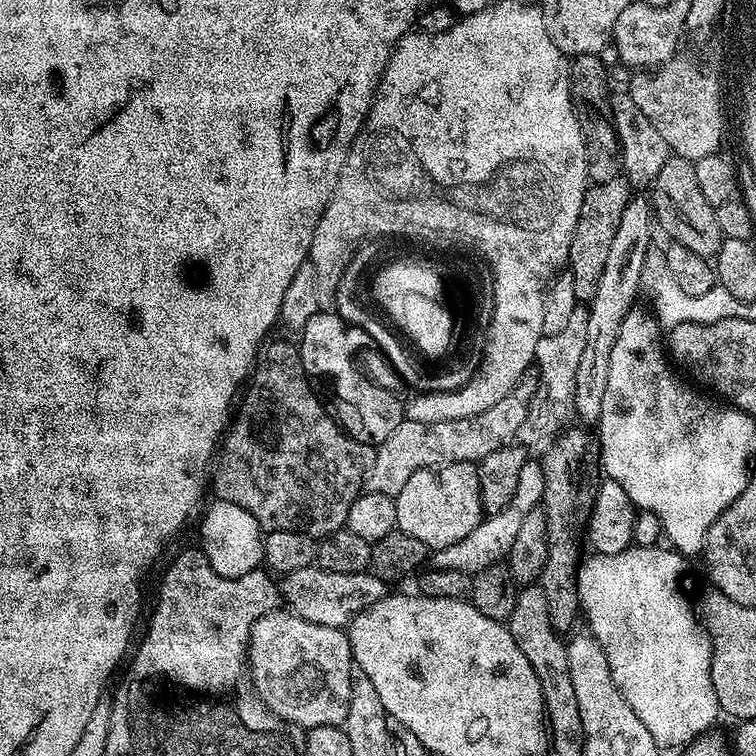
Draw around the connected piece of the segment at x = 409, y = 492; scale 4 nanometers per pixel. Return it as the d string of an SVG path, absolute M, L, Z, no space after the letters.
M447 464L441 468L418 470L394 498L396 526L399 531L418 538L430 550L462 542L480 525L485 515L480 497L480 469L475 464Z

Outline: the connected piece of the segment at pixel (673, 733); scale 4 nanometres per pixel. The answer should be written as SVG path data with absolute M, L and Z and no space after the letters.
M633 546L622 550L622 554L606 554L605 556L592 554L589 557L585 564L583 561L579 565L576 575L576 586L580 589L582 616L583 619L584 617L588 619L587 631L600 643L602 650L606 654L608 669L622 694L622 698L626 698L626 702L630 702L630 710L634 710L634 714L638 714L638 718L642 718L642 726L646 726L646 730L650 730L650 734L656 739L657 744L661 746L667 746L667 744L687 746L692 741L701 739L707 733L704 731L715 722L716 715L720 716L722 711L718 697L714 692L714 682L711 681L711 638L708 636L708 629L702 623L697 609L696 612L692 609L692 604L688 601L688 596L684 593L683 586L680 585L680 571L683 570L684 564L686 564L685 557L668 546L654 548L637 548Z

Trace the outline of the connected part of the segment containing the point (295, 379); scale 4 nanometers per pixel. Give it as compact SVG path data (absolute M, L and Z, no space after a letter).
M273 339L271 342L263 345L262 351L256 361L256 366L252 370L252 375L246 384L246 391L243 393L244 405L239 405L230 427L222 440L222 447L218 452L218 461L220 465L214 468L214 488L216 484L215 495L226 502L234 502L234 506L242 506L242 510L250 510L254 518L260 523L261 529L268 532L277 532L278 530L298 530L305 532L317 538L332 536L341 531L347 525L350 506L360 497L361 492L365 491L364 480L374 466L376 457L376 448L371 444L363 444L355 438L348 435L339 424L336 423L336 417L326 407L325 401L312 389L313 381L310 379L308 371L302 366L300 349L295 343L287 344L284 340Z

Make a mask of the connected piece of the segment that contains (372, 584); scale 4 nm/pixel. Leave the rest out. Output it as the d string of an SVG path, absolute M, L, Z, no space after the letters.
M319 566L306 570L294 570L283 577L282 588L288 591L291 611L301 616L306 622L314 622L318 626L347 629L352 619L365 608L374 606L386 595L385 581L380 580L371 570L354 574L338 574Z

